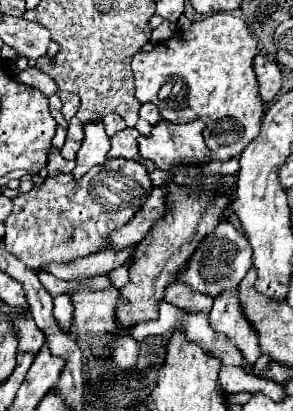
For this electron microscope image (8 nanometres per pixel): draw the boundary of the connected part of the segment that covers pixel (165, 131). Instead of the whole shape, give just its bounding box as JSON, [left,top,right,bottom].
[139,120,211,170]

